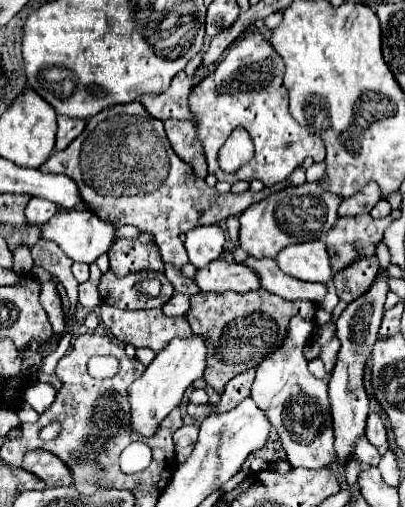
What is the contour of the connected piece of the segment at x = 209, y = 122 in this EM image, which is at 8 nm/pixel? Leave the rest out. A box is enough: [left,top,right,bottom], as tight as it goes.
[190,31,326,187]

